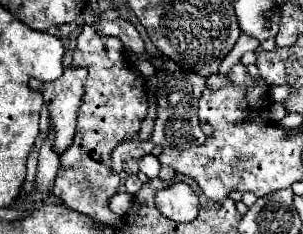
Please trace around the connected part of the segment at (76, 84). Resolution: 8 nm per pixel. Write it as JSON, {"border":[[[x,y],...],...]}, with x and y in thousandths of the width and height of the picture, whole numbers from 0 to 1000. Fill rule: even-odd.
{"border":[[[218,295],[191,346],[132,355],[99,338],[99,380],[132,389],[165,483],[165,560],[178,568],[172,637],[205,662],[244,594],[251,500],[277,415],[284,295]]]}

